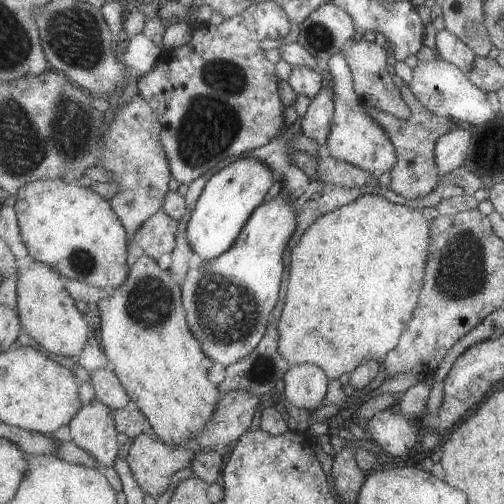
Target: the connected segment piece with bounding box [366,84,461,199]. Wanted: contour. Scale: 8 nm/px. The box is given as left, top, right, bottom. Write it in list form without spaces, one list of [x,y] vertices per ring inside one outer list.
[[[409,84],[402,88],[402,95],[412,110],[411,118],[407,120],[398,119],[391,113],[376,108],[367,107],[366,111],[388,132],[398,152],[398,162],[390,170],[392,174],[390,188],[407,198],[420,199],[427,196],[438,186],[443,175],[436,164],[436,144],[438,140],[449,131],[459,128],[461,124],[451,118],[432,113],[419,102]]]

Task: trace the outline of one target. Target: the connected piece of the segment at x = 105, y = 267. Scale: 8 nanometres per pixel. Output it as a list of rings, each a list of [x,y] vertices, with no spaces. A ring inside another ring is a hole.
[[[38,180],[21,188],[15,206],[22,239],[34,260],[51,265],[65,278],[89,283],[94,287],[114,290],[130,276],[128,232],[110,200],[105,200],[87,187],[64,180]]]

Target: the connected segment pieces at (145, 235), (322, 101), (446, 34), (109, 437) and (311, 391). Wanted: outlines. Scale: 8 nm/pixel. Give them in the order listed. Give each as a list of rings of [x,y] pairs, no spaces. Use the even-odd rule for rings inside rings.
[[[161,209],[134,234],[133,241],[147,256],[159,260],[163,254],[174,251],[179,225],[176,218]]]
[[[328,67],[321,70],[323,75],[323,88],[321,92],[312,100],[307,114],[301,122],[304,134],[313,139],[323,150],[325,143],[329,139],[332,129],[333,117],[336,113],[336,102],[334,88],[336,82]]]
[[[444,28],[437,33],[435,52],[469,74],[478,58],[476,52],[455,33]]]
[[[97,398],[89,401],[78,415],[68,424],[72,440],[84,451],[90,452],[99,462],[101,468],[113,466],[119,458],[119,432],[115,427],[114,409],[106,401]]]
[[[291,364],[283,378],[285,397],[293,405],[312,413],[325,404],[330,378],[318,364]]]

